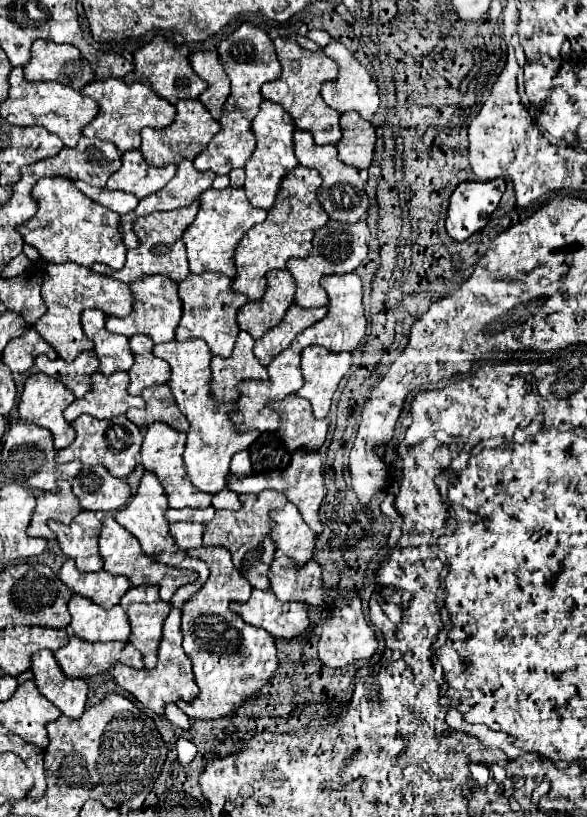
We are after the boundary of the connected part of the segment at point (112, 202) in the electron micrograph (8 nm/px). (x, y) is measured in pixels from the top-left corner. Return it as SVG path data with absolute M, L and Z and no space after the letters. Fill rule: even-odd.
M73 181L73 185L81 193L91 197L93 201L101 203L103 207L107 207L107 209L119 213L119 215L123 215L127 211L133 211L137 207L137 203L139 203L139 199L135 199L135 195L127 195L127 193L121 193L121 191L111 191L107 187L99 189L99 187L91 187L91 185L83 183L83 181Z

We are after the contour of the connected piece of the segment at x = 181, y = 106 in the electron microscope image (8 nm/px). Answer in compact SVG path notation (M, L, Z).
M181 99L179 103L175 103L175 107L177 107L177 115L169 127L141 131L141 139L143 139L141 151L147 163L153 167L163 167L169 163L179 165L183 159L195 159L195 155L203 151L211 141L211 137L221 129L221 125L211 117L211 113L203 107L199 99Z

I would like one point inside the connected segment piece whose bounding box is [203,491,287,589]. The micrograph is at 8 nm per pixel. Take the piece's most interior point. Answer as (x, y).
(245, 533)

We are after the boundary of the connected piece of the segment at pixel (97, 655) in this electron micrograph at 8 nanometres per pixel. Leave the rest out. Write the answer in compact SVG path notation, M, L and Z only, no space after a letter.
M71 633L71 639L65 647L61 647L59 651L55 651L55 661L59 663L59 667L63 669L63 673L67 677L91 677L91 675L99 675L103 671L107 671L109 667L113 667L115 663L125 663L129 667L135 669L143 669L143 661L141 661L141 653L131 645L131 643L119 643L119 641L111 641L111 643L83 643L83 639L79 639L75 633Z

